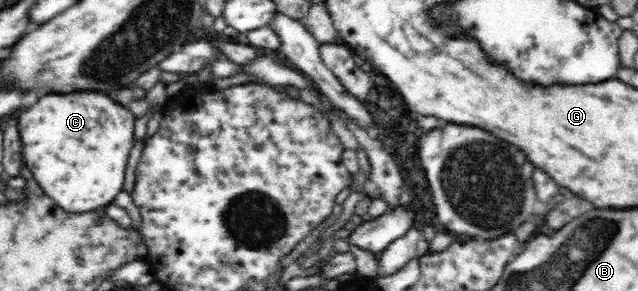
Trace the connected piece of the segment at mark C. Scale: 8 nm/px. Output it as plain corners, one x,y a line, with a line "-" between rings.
72,93
72,95
46,95
42,97
34,107
22,111
20,115
20,135
22,135
22,149
21,155
23,157
23,163
28,171
32,173
34,181
43,189
46,197
50,197
56,201
57,205
68,213
85,213
88,210
102,210
108,207
108,205
114,203
118,193
122,191
122,185
124,185
124,171
126,171
126,164
128,163
128,157
130,157
130,150
134,145
134,129
135,129
135,115
128,111
126,107
122,107
122,104
118,104
113,99
112,95
102,93

